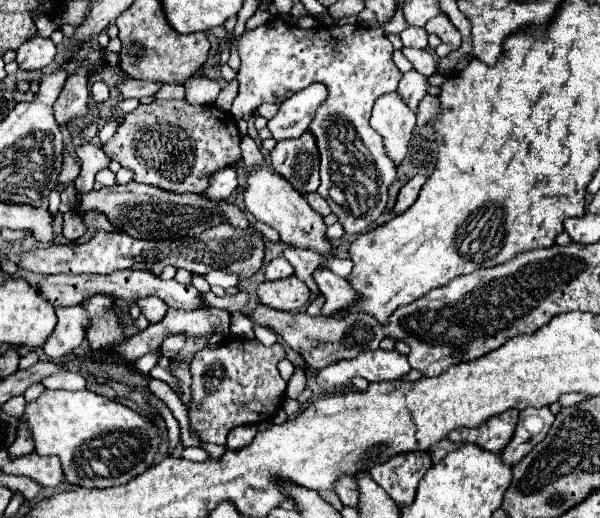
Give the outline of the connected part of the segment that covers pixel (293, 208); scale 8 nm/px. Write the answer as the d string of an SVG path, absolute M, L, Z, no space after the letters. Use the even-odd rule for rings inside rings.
M264 166L250 170L246 174L244 204L246 204L246 212L250 212L260 222L264 222L264 224L272 226L274 230L278 230L282 242L286 242L290 246L296 246L296 248L308 248L308 250L316 250L320 254L330 256L332 248L330 248L330 242L326 240L326 224L324 224L322 216L318 212L314 212L306 204L306 198L302 198L292 188L292 184L286 182L276 172L270 172Z

